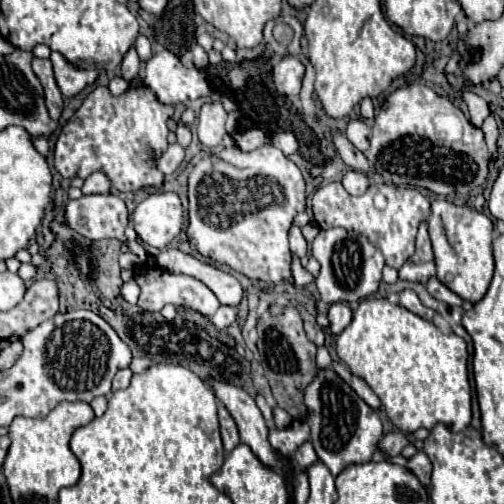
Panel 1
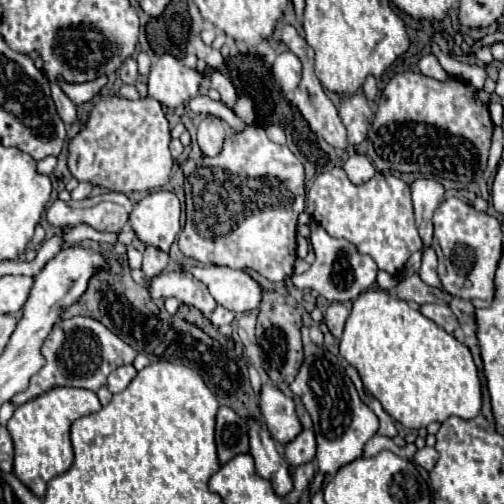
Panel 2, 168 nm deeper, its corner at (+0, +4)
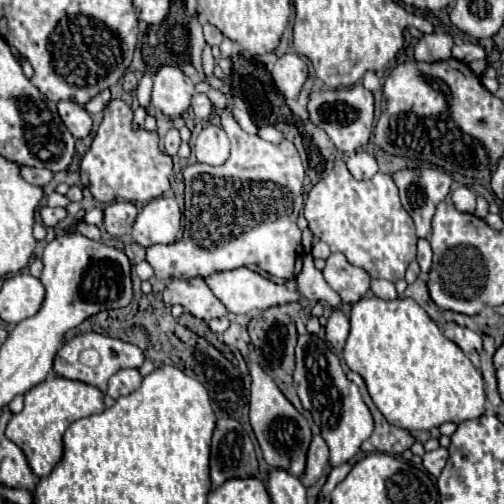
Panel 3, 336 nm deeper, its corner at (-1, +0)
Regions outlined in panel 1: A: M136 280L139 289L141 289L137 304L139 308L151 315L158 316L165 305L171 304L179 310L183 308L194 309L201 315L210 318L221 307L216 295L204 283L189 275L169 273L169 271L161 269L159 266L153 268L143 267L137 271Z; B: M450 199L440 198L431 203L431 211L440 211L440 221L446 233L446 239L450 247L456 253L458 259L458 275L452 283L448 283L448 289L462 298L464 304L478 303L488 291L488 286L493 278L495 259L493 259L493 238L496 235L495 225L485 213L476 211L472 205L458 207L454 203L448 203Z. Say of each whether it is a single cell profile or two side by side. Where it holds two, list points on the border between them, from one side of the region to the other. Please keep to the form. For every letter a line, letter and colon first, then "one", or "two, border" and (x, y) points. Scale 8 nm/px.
A: one
B: one

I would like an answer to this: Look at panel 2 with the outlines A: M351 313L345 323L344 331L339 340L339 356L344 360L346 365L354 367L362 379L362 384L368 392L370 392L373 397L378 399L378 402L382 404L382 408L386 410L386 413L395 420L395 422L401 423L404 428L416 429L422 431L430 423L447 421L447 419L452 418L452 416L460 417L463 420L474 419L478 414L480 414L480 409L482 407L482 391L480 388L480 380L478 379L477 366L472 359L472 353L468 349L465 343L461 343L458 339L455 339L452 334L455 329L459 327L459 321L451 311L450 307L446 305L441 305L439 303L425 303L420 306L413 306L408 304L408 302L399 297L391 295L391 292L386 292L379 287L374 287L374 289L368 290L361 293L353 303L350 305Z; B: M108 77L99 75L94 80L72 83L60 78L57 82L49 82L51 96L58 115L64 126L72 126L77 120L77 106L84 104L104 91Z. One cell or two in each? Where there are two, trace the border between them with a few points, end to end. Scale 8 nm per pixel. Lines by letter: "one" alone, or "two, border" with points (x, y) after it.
A: two, border (417, 307), (425, 316), (451, 334)
B: two, border (57, 81), (61, 90), (77, 105)

